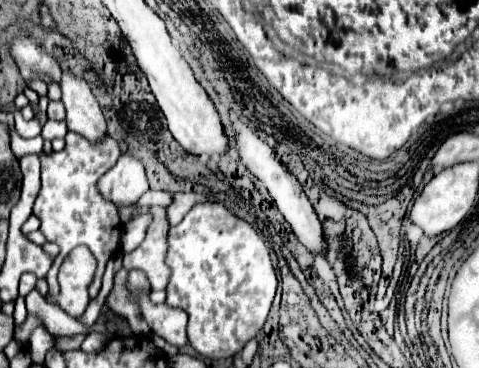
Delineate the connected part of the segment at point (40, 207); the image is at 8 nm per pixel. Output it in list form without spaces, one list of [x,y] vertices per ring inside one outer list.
[[[70,132],[66,136],[66,146],[60,152],[52,154],[40,154],[42,158],[42,190],[34,204],[34,214],[40,218],[40,232],[44,234],[46,242],[54,242],[60,246],[60,254],[54,258],[52,268],[46,276],[50,286],[50,296],[56,296],[60,292],[58,288],[58,268],[68,256],[70,250],[74,250],[80,244],[88,244],[90,252],[98,260],[98,270],[94,276],[94,282],[90,284],[90,300],[94,300],[102,286],[102,274],[106,268],[106,262],[120,246],[120,234],[122,234],[122,220],[118,216],[118,208],[110,204],[108,200],[100,198],[98,194],[98,180],[114,166],[114,162],[120,156],[118,142],[110,136],[106,136],[98,146],[90,146],[84,142],[80,134]]]

